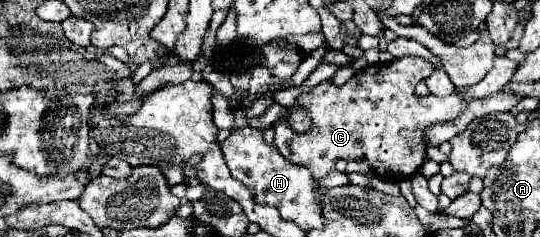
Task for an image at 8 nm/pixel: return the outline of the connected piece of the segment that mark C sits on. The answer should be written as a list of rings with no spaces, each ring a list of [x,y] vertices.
[[[402,56],[388,64],[370,64],[342,86],[336,86],[332,78],[328,78],[310,88],[310,92],[302,92],[294,104],[308,112],[312,120],[310,132],[298,134],[280,118],[274,124],[274,144],[286,160],[306,166],[314,178],[322,178],[334,170],[336,160],[366,160],[378,176],[390,172],[398,178],[410,178],[426,158],[424,130],[436,122],[454,122],[466,108],[460,96],[436,98],[428,94],[422,100],[416,98],[416,84],[426,80],[432,70],[434,66],[420,56]]]

